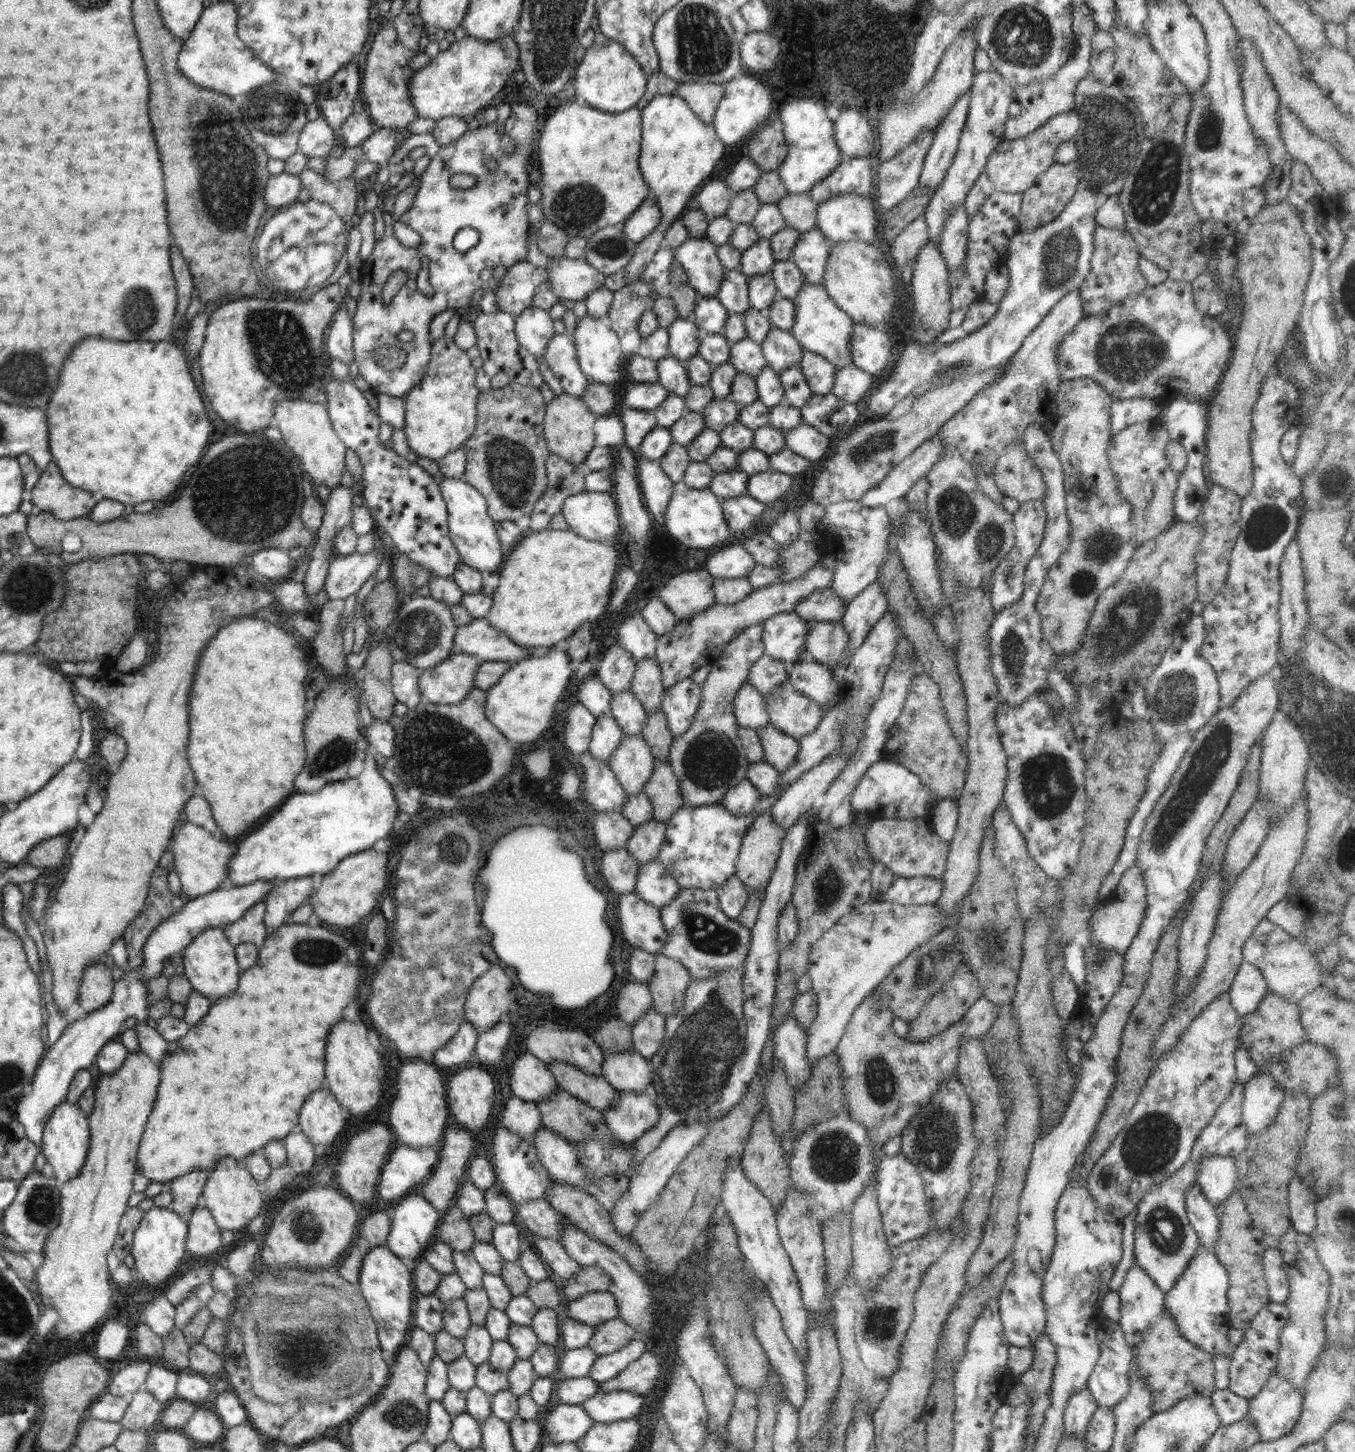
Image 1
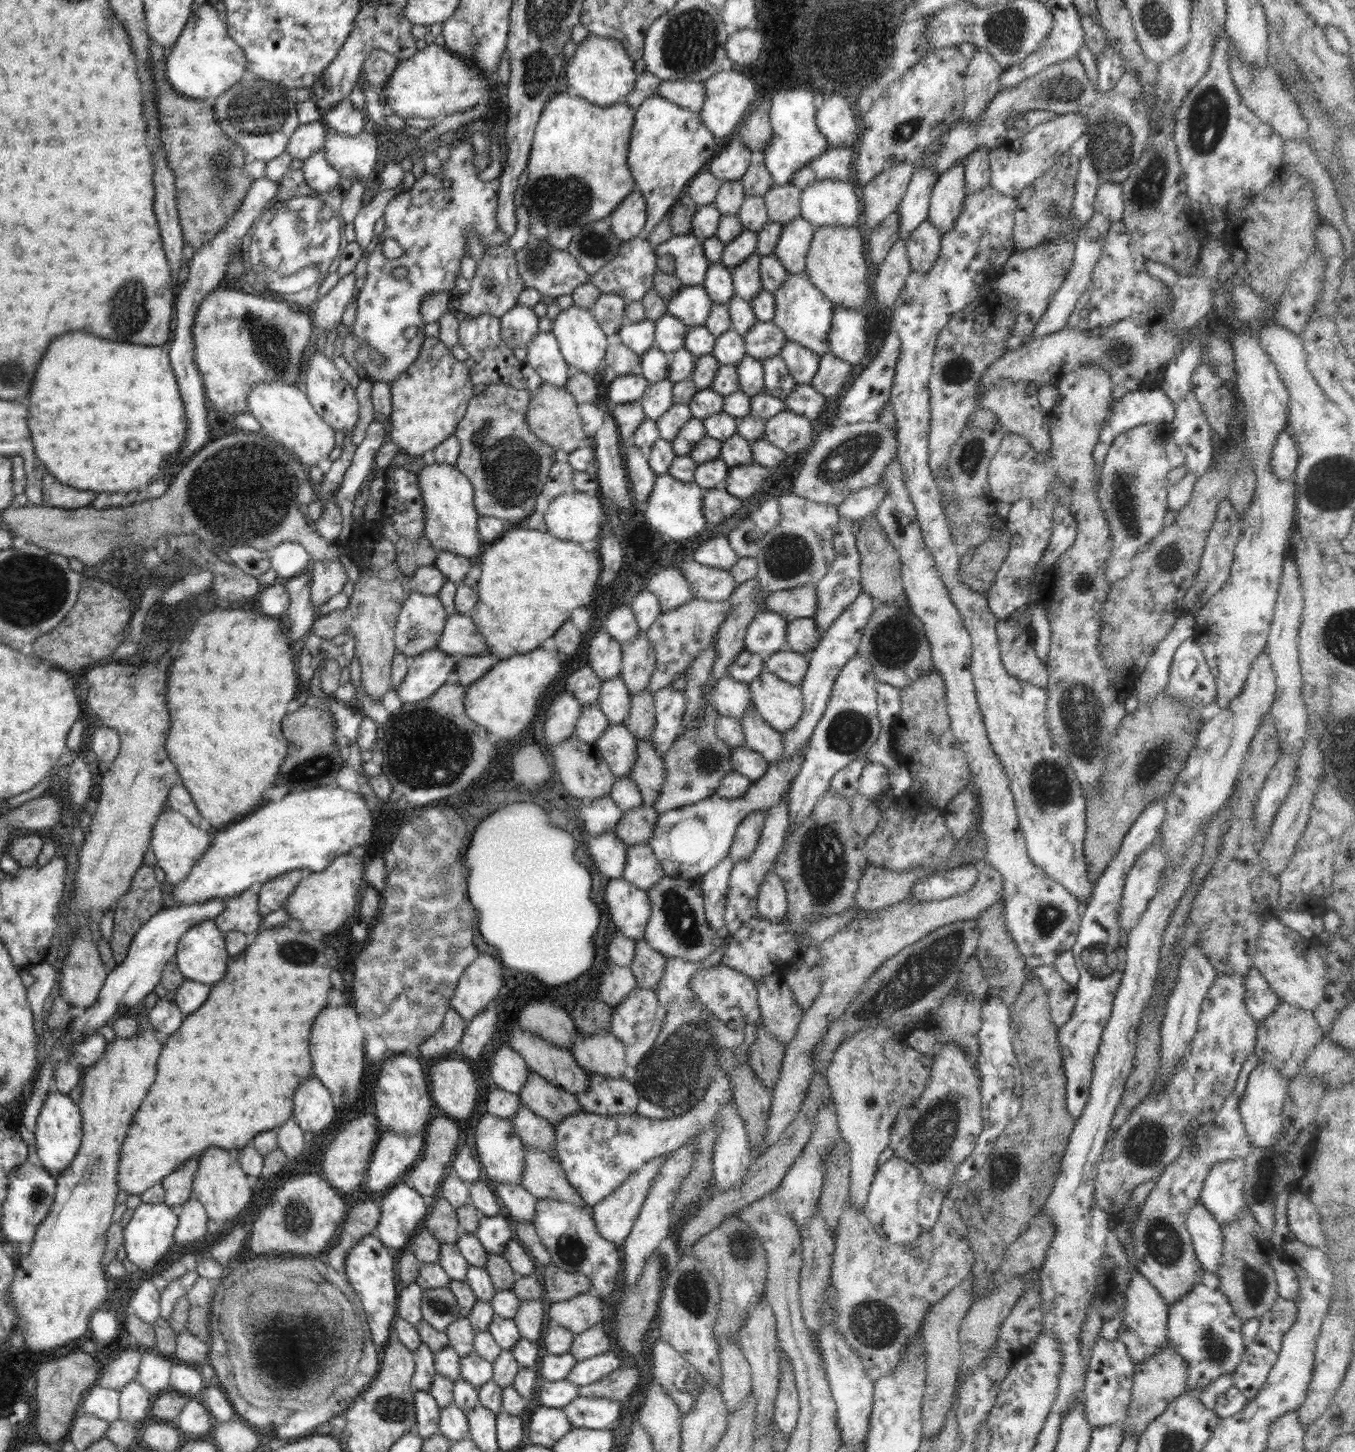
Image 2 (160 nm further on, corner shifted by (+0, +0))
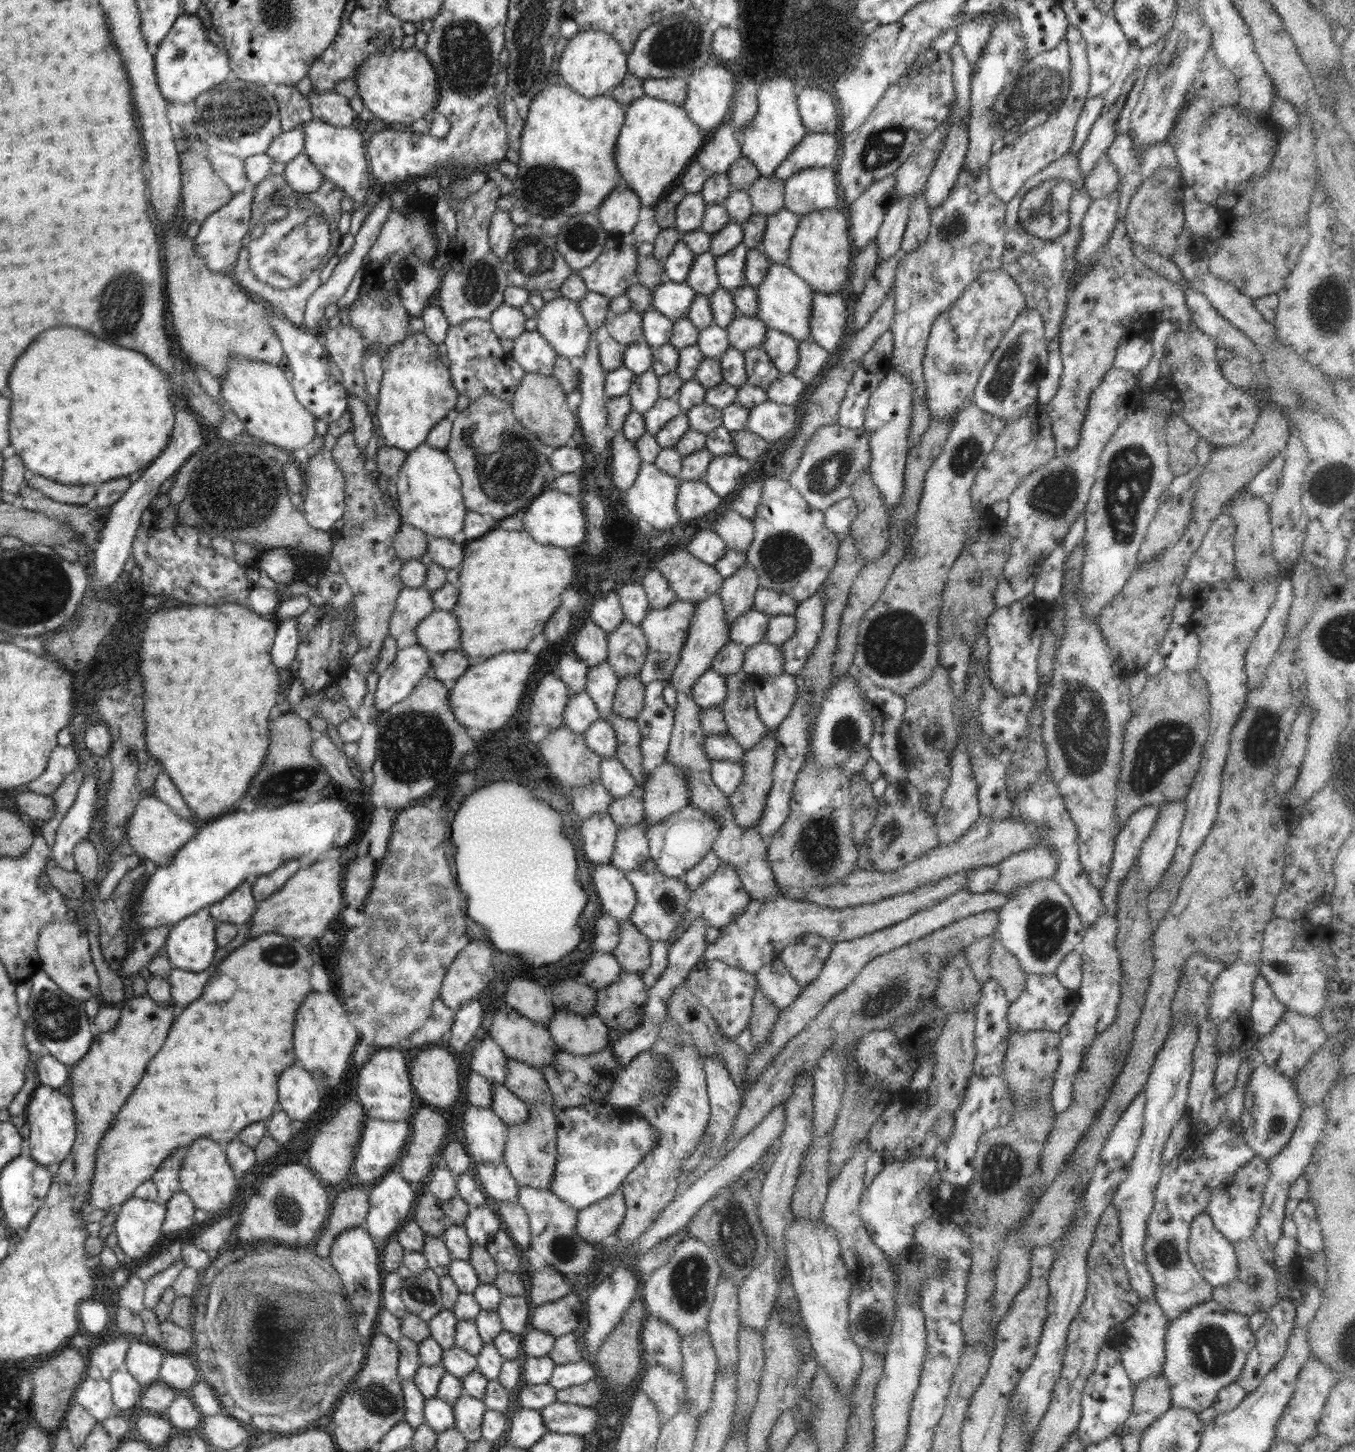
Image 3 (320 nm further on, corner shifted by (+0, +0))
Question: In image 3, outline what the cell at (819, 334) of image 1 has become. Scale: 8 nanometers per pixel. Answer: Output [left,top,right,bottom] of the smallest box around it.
[757,262,814,341]

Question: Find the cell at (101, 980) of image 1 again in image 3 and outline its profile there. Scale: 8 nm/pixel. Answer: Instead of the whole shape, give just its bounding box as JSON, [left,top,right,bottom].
[37,921,100,1002]

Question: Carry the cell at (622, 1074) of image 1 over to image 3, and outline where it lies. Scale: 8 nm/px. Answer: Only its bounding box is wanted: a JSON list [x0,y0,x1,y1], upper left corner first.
[547,1008,611,1056]

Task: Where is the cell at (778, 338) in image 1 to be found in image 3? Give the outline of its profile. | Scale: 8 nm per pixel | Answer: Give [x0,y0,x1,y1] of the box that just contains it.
[725,314,768,352]

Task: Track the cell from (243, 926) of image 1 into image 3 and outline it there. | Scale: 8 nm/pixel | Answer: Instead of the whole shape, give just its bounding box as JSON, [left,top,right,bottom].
[209,880,258,926]

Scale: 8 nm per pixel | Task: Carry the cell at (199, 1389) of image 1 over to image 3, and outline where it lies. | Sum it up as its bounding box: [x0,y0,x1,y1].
[159,1353,200,1390]

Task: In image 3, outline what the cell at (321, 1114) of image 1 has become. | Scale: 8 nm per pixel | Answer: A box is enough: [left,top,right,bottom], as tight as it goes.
[277,1063,322,1123]

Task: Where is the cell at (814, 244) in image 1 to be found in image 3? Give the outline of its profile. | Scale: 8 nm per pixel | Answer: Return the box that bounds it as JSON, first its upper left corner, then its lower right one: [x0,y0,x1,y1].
[761,209,800,264]

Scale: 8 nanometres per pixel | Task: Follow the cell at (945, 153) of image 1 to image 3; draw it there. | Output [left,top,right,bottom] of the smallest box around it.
[875,194,918,262]

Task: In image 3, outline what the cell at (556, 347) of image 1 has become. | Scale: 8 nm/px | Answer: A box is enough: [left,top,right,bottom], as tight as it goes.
[510,330,558,376]

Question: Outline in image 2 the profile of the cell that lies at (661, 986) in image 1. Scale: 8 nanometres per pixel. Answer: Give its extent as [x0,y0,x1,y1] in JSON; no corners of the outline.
[629,938,667,990]

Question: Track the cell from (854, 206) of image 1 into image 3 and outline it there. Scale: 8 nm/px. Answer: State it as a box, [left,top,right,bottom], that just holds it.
[784,167,843,215]

